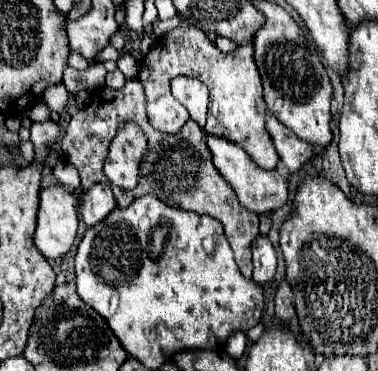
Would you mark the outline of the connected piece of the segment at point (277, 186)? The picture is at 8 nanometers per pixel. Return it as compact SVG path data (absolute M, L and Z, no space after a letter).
M206 136L206 140L208 140L208 148L212 148L216 168L232 184L240 204L246 210L250 210L254 214L270 214L270 212L274 212L274 210L278 210L278 208L282 208L286 204L286 200L288 200L288 184L276 170L264 170L264 168L256 166L242 146L230 142L226 138Z

